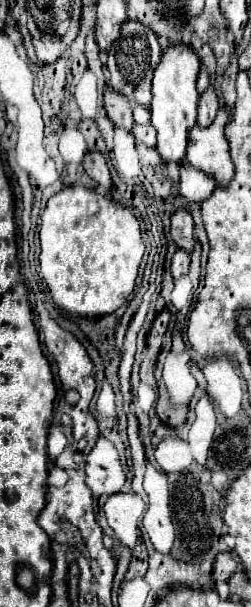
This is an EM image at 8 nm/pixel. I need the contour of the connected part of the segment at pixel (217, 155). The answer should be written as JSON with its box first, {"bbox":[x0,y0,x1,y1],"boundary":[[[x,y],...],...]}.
{"bbox":[186,108,234,184],"boundary":[[[220,108],[210,126],[192,126],[188,134],[186,160],[212,174],[218,184],[226,184],[234,176],[234,164],[230,160],[228,142],[224,136],[224,126],[228,124],[230,114],[226,108]]]}

